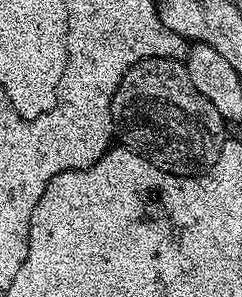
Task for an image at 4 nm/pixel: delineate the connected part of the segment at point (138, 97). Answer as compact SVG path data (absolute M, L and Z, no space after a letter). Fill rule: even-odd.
M150 58L135 64L130 70L126 70L126 74L122 78L122 82L118 86L118 90L112 99L112 127L114 129L114 136L123 147L130 149L134 154L138 154L142 158L146 158L154 166L158 166L163 172L169 172L175 176L199 176L201 172L206 172L210 166L214 166L214 162L220 156L220 151L226 139L226 121L220 117L218 110L214 108L210 99L204 98L202 94L194 88L190 82L190 75L187 74L185 65L179 59L173 58L167 60L166 58Z

